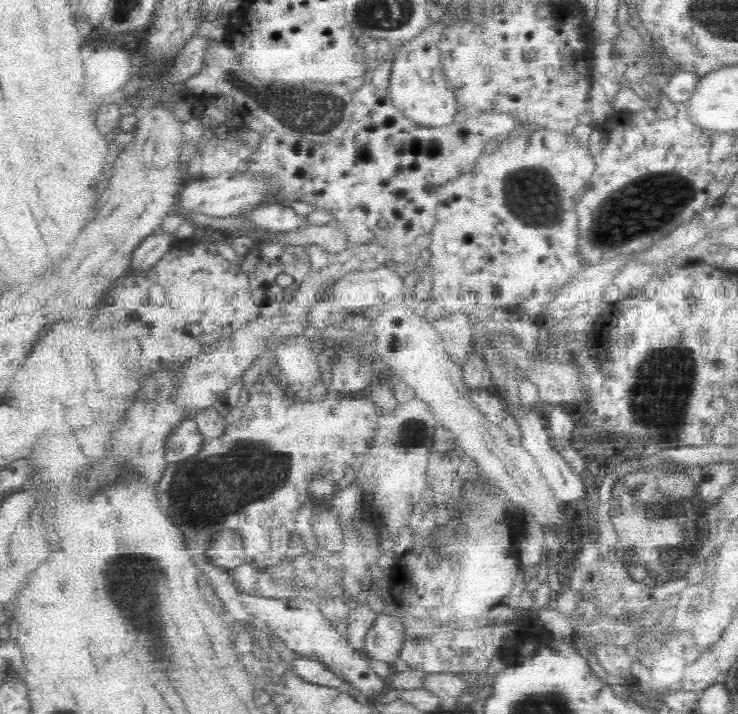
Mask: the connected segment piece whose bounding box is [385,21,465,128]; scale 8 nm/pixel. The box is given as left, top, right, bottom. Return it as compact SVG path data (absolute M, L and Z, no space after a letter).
M436 21L434 26L424 32L420 38L397 49L396 60L385 80L388 93L396 107L402 109L408 119L415 124L428 128L449 126L465 113L452 93L435 48L432 48L433 53L430 51L432 44L438 40L442 26L442 21Z

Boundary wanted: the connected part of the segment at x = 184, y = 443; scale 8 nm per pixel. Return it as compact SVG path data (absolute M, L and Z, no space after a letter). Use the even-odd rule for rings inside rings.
M186 421L170 438L165 460L167 464L180 465L190 457L196 456L207 442L199 432L197 423Z

